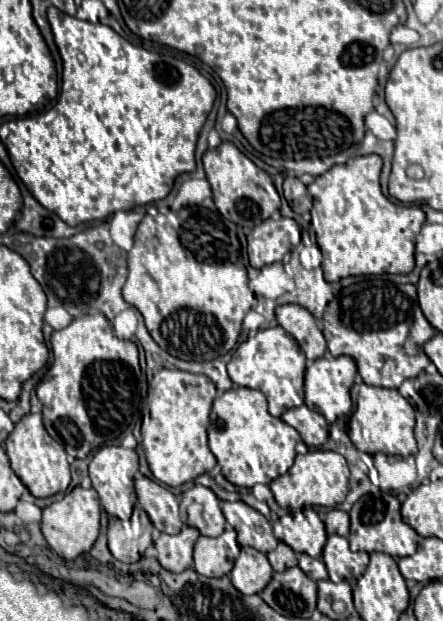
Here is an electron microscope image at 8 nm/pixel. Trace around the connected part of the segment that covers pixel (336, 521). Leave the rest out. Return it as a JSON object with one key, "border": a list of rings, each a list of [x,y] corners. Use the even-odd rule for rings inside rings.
{"border":[[[332,509],[328,515],[326,515],[326,531],[328,535],[342,535],[342,537],[348,537],[348,529],[350,529],[350,519],[348,519],[348,513],[346,511],[340,511],[340,509]]]}

